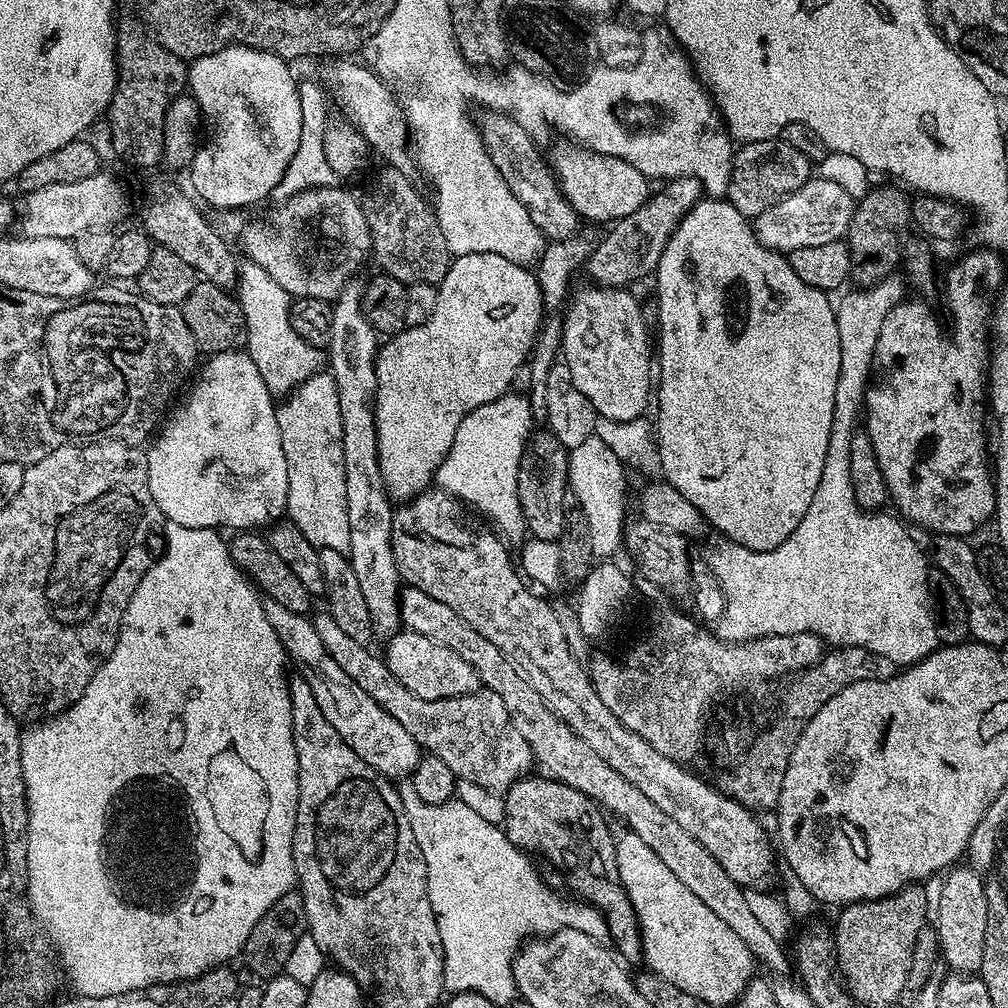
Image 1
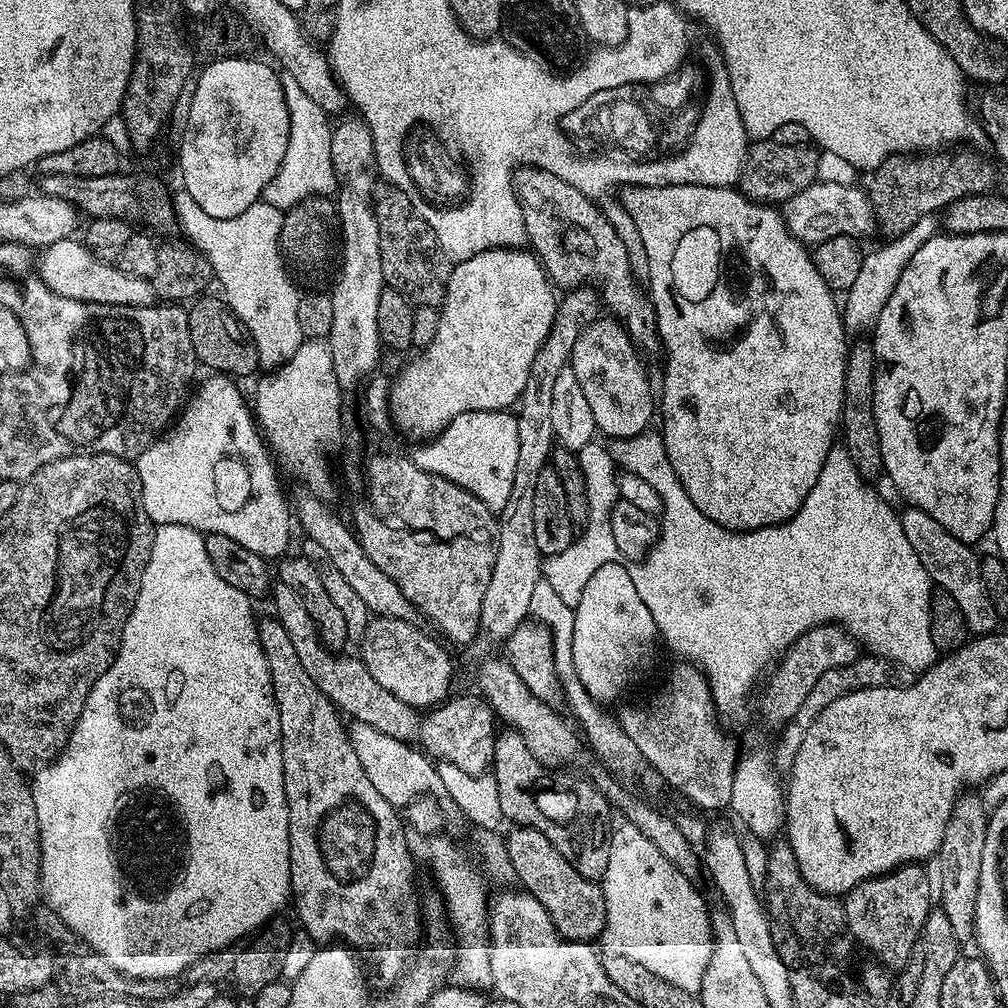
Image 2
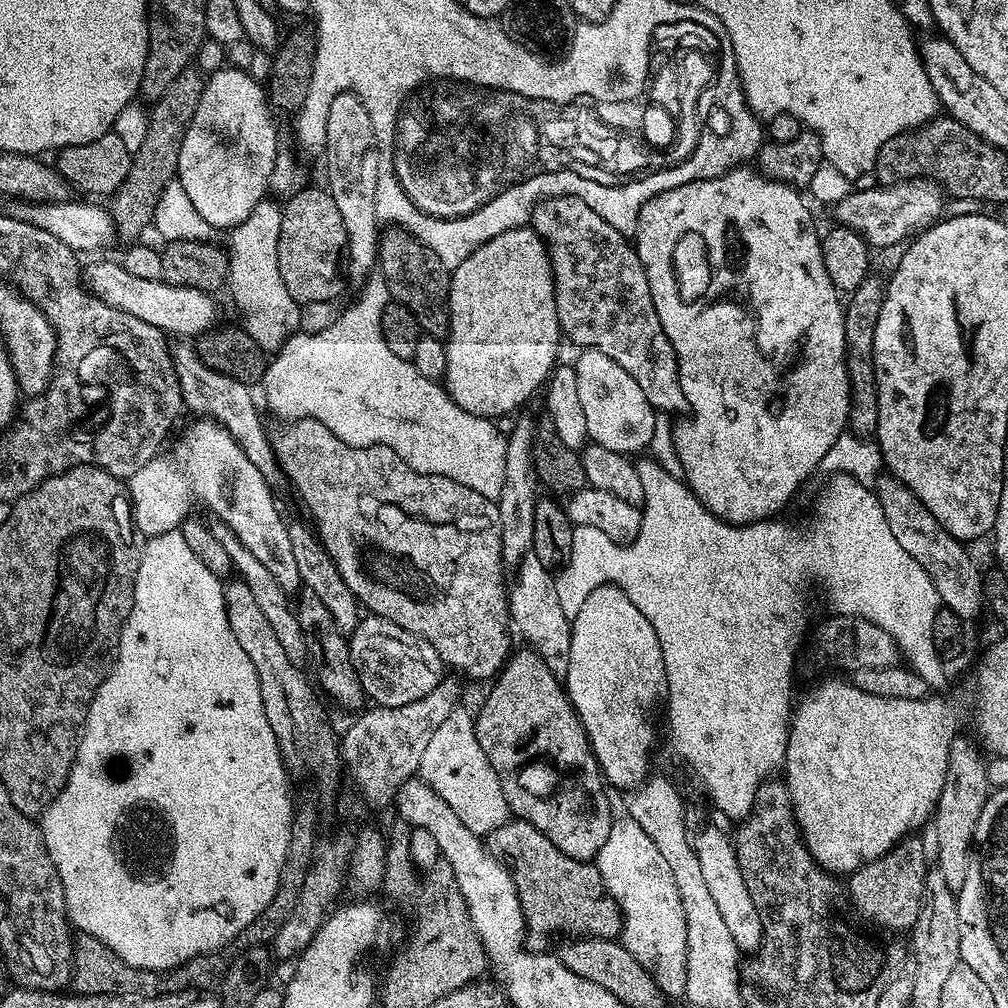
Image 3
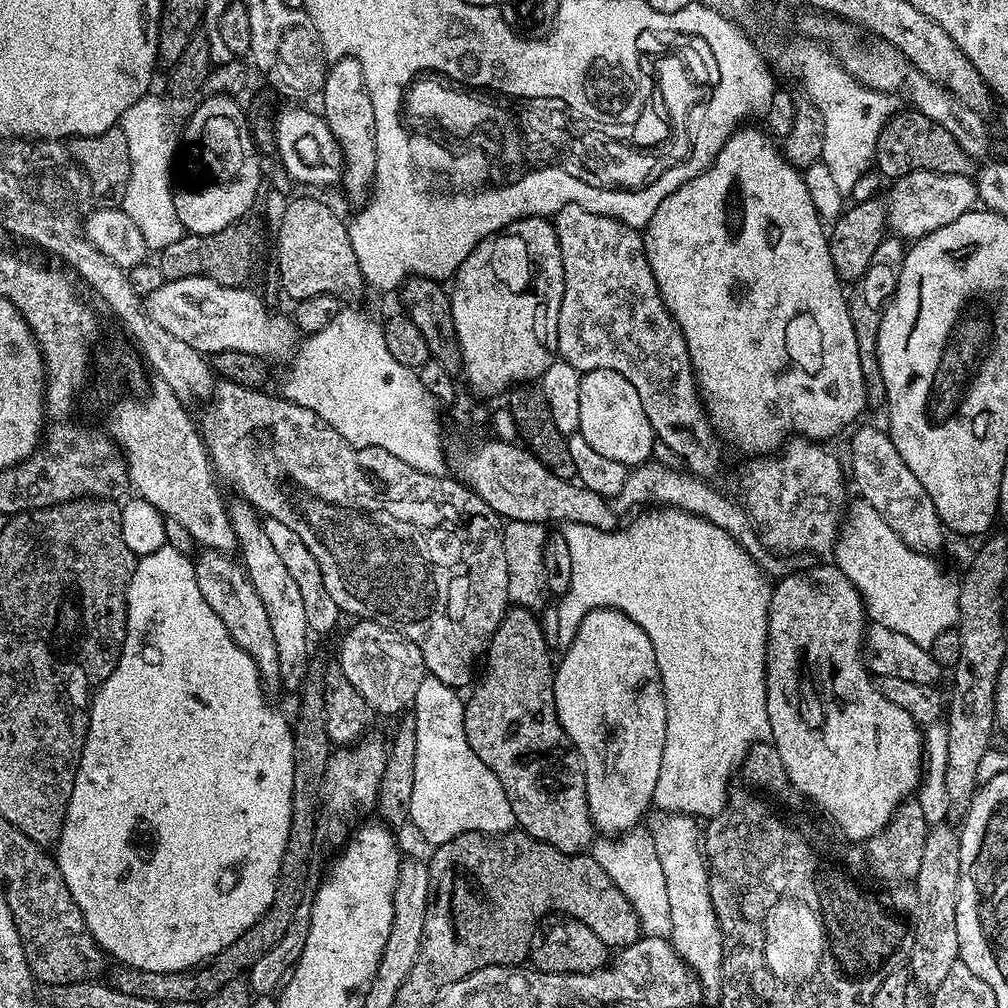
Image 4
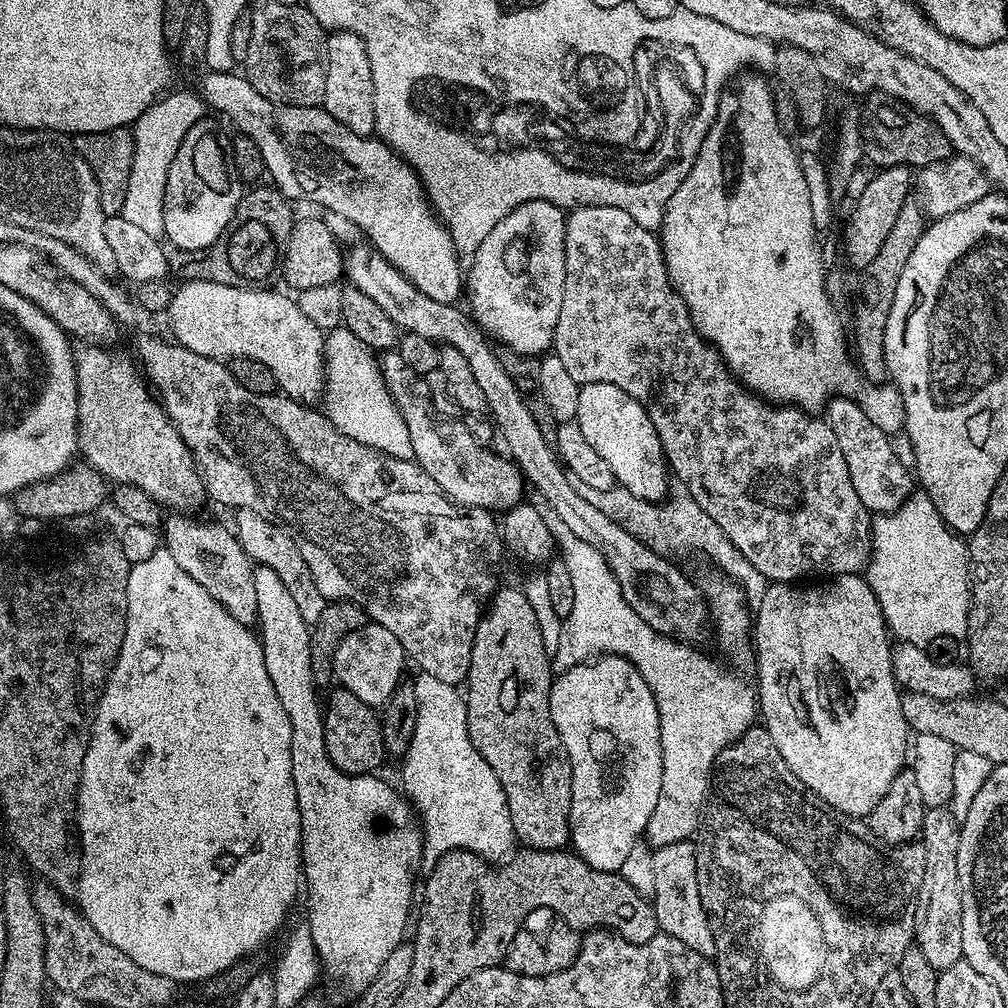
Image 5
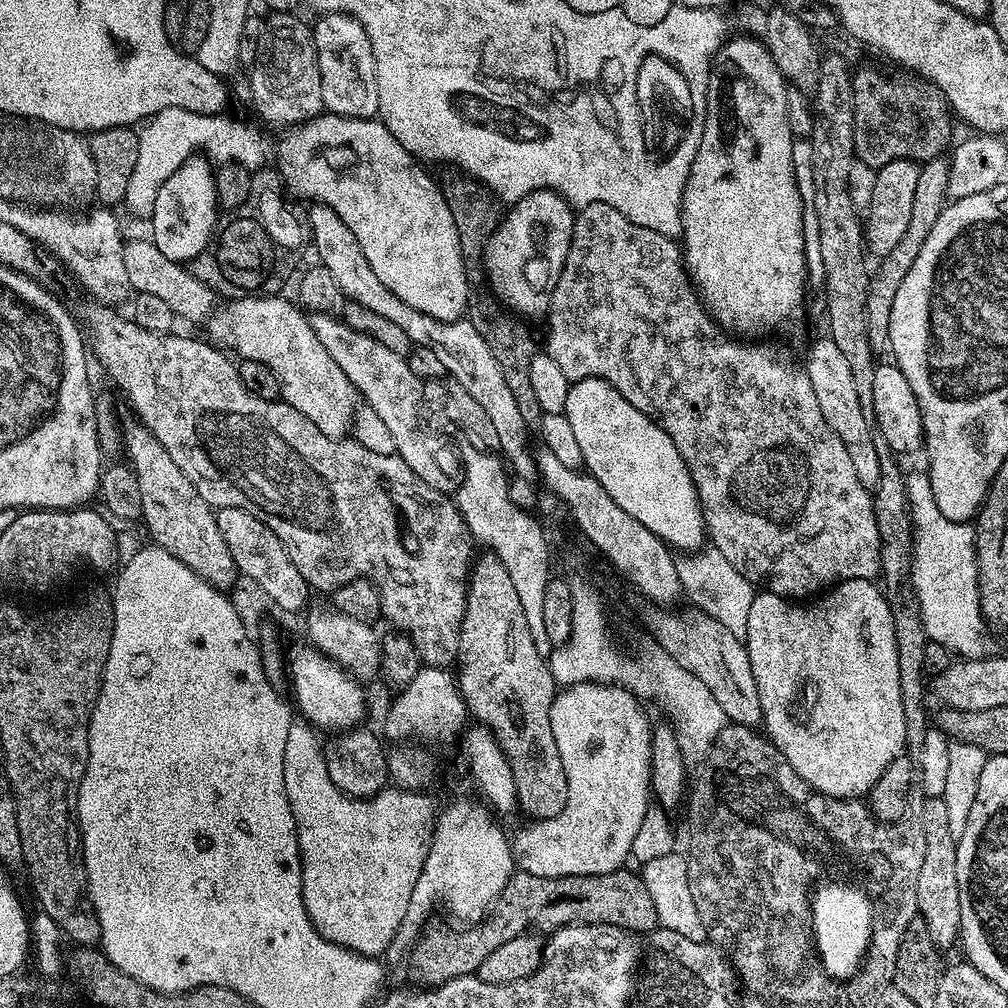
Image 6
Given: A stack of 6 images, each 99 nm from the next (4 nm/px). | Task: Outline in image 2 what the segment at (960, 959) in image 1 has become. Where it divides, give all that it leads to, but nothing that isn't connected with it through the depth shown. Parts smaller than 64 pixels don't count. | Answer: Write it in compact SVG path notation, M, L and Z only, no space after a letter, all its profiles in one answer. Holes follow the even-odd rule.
M961 795L952 816L946 822L946 834L938 853L940 880L938 876L938 904L950 918L950 926L957 940L971 941L974 936L974 906L978 898L978 874L982 870L982 842L986 842L986 826L989 809L985 808L979 795Z

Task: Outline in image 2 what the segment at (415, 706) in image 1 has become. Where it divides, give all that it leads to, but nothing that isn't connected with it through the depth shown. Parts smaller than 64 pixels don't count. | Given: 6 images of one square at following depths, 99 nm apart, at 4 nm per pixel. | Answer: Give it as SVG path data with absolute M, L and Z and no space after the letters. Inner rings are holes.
M277 583L271 589L271 598L273 606L276 607L275 619L280 620L282 626L286 626L286 634L290 634L290 642L294 645L294 651L302 661L306 674L310 674L314 686L318 686L318 690L322 690L322 694L326 694L326 698L330 698L330 702L345 717L353 716L351 719L355 723L374 726L374 730L382 730L382 734L390 734L405 742L415 742L427 755L433 758L441 756L439 759L443 763L458 766L458 770L466 770L466 774L483 776L493 767L498 717L483 699L475 695L454 696L428 714L433 716L423 720L420 717L423 715L417 709L402 702L402 698L394 698L390 690L382 690L382 686L374 682L374 674L366 670L359 655L340 656L323 644L314 618L310 618L310 610L306 610L306 605L302 603L295 588Z

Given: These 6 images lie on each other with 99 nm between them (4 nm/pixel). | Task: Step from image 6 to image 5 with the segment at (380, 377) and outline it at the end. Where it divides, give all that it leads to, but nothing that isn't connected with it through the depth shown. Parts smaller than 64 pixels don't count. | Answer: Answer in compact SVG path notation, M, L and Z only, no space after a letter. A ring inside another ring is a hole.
M385 351L378 361L385 386L409 430L411 455L420 469L430 474L430 478L438 482L449 500L456 504L485 510L515 509L525 499L524 488L526 492L526 481L520 467L507 455L495 456L494 453L487 452L464 428L457 432L452 428L440 429L436 425L436 416L432 413L433 401L424 377L418 376L414 370L410 370L410 366L406 366L406 362L402 362L399 351Z

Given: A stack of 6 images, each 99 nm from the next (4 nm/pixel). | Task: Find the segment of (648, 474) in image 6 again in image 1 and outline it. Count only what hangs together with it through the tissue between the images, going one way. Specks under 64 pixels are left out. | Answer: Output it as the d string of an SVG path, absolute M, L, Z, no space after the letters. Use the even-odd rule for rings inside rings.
M591 286L571 297L563 321L562 363L570 366L574 374L574 386L590 398L597 417L614 418L614 422L639 420L645 415L644 407L649 407L654 392L654 348L648 345L648 324L640 304L631 296L627 287Z

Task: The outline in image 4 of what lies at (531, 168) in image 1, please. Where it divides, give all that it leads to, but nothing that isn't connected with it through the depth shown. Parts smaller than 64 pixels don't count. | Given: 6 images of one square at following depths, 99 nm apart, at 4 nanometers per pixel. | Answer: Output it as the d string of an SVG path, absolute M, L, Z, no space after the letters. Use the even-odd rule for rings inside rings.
M577 204L562 206L562 210L556 212L554 223L564 271L556 347L559 359L570 362L570 366L582 374L590 370L614 370L614 374L622 374L622 378L638 390L642 410L646 410L646 418L650 418L655 439L659 443L661 440L692 475L712 478L708 476L714 475L720 468L722 440L704 407L686 338L682 338L682 330L676 325L666 302L662 302L658 282L654 282L654 270L650 270L650 262L646 258L643 235L613 216L594 214Z

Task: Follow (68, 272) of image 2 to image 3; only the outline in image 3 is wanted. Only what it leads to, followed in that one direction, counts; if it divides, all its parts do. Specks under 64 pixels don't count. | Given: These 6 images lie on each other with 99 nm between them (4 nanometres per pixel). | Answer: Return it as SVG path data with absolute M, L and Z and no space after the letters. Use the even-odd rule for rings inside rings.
M115 259L100 260L89 268L87 265L83 269L82 279L88 291L102 302L126 314L134 314L134 318L142 318L142 322L150 322L150 326L165 334L173 332L174 335L180 336L176 338L199 338L217 323L216 304L212 301L215 299L209 293L197 288L167 284L163 279L138 278Z

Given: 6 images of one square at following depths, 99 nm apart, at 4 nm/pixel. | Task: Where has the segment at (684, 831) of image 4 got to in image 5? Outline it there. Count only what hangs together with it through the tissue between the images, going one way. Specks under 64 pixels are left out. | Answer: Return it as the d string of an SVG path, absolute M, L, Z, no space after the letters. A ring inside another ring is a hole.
M691 839L662 846L652 853L654 862L654 890L650 897L660 932L686 942L690 950L709 958L715 957L715 940L706 910L702 910L702 898L698 898L698 874L696 873L696 844Z

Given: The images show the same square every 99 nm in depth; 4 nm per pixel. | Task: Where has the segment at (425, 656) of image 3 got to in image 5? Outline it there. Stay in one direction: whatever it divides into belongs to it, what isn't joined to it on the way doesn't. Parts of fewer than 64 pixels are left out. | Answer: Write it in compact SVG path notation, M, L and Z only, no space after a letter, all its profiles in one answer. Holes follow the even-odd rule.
M366 623L354 630L336 647L332 659L332 670L339 687L344 688L354 698L362 698L372 709L379 709L394 694L394 690L405 679L404 664L406 653L402 642L382 626Z

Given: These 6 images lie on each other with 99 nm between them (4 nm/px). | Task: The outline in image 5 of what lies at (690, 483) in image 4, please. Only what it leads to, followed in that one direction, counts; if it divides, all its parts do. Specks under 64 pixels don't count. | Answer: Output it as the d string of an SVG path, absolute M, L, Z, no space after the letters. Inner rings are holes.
M572 480L572 485L578 498L586 498L590 506L598 506L602 514L618 522L632 537L641 540L647 548L654 549L660 556L676 558L672 556L692 556L695 552L705 552L714 563L721 564L730 575L740 579L745 594L752 599L752 602L758 602L762 598L765 590L764 576L758 574L758 570L754 570L741 558L740 553L722 534L718 522L714 522L714 518L710 518L710 514L706 514L706 510L702 510L698 502L694 502L694 498L688 493L684 484L673 483L670 491L659 502L643 500L630 494L630 490L619 486L611 490L593 490L592 487L586 486L586 482L577 480Z

